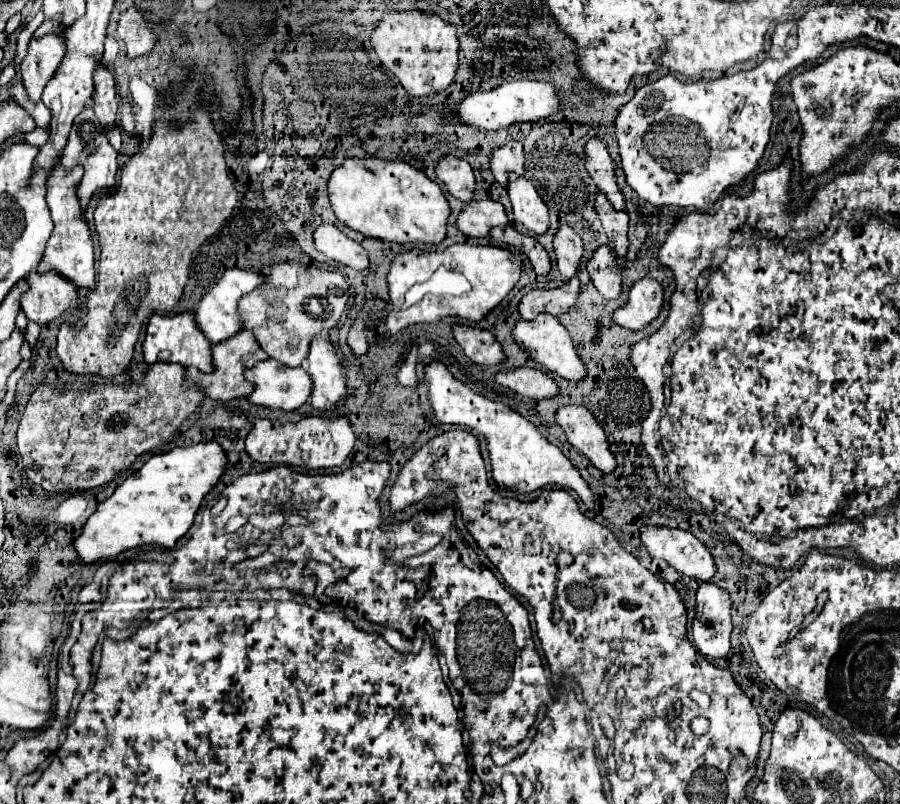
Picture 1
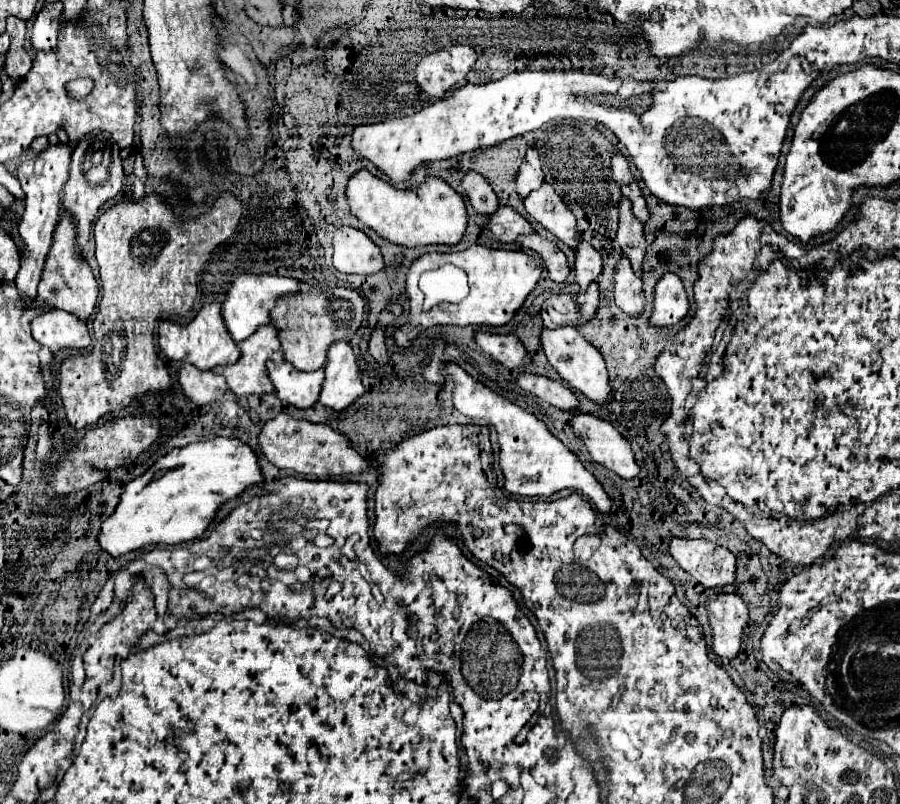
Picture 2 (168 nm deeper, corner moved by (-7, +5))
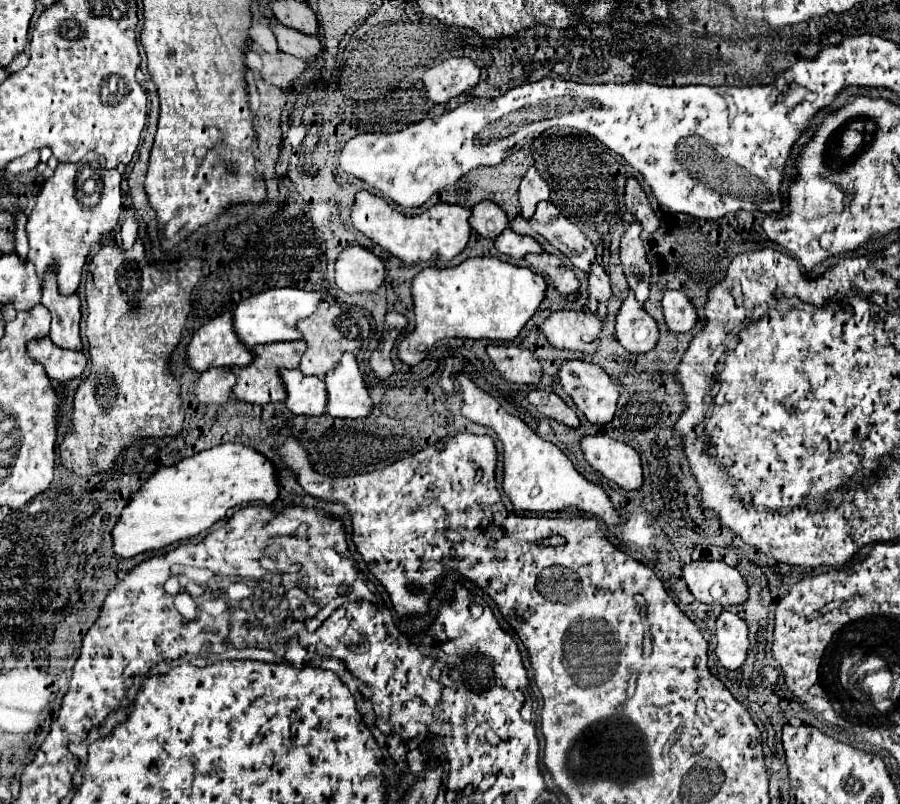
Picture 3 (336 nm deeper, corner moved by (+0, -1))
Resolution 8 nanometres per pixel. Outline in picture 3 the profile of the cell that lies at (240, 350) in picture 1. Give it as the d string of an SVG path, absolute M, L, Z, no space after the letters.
M289 341L289 343L269 343L269 345L257 345L253 347L253 363L247 367L231 367L231 371L237 375L237 385L233 389L233 395L241 401L265 405L275 401L285 401L285 387L279 375L279 369L299 367L301 355L305 353L307 345L305 341Z

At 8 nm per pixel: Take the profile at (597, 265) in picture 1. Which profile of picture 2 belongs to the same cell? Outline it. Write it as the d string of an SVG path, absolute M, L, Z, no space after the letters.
M622 257L614 269L614 301L628 315L640 315L644 311L644 293L640 277L630 269L628 257Z

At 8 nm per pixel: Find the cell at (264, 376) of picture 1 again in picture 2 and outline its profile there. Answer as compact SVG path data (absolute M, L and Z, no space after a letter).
M268 361L266 367L268 367L270 381L274 385L274 391L284 403L290 403L298 409L308 409L318 401L320 387L324 381L322 369L306 373L306 371L296 369L288 361L280 365L274 361Z

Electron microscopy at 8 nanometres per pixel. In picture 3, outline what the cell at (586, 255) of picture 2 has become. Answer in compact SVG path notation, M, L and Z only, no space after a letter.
M593 265L589 275L589 311L597 311L601 303L609 303L613 299L611 279L601 265Z

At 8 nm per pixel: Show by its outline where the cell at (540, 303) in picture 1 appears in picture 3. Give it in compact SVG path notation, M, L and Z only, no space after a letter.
M601 305L597 313L591 311L557 311L543 323L543 333L557 349L581 351L585 355L597 351L597 339L603 329L607 307Z

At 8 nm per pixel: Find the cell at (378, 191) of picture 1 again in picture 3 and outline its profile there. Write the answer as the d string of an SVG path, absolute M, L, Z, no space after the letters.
M361 191L355 197L351 221L363 235L367 235L371 241L381 245L385 251L389 251L403 263L413 265L413 263L429 261L437 257L443 257L443 261L449 261L455 255L459 255L465 249L473 231L469 225L469 217L471 217L469 209L461 205L447 205L447 203L439 203L423 215L405 217L397 213L385 199L371 195L369 191Z

